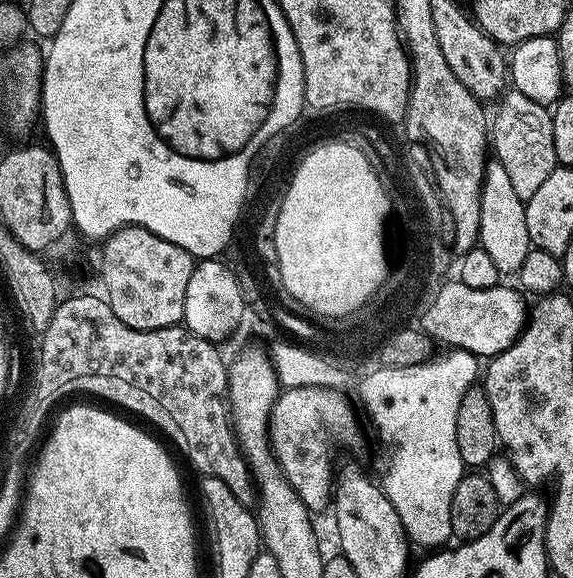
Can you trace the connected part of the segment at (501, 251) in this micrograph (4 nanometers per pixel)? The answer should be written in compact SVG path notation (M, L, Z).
M497 160L487 161L486 172L482 177L478 237L482 249L488 252L488 256L492 256L496 268L503 275L513 275L520 268L520 264L524 264L524 256L528 256L532 248L526 223L525 201L520 196L516 196L504 164Z

